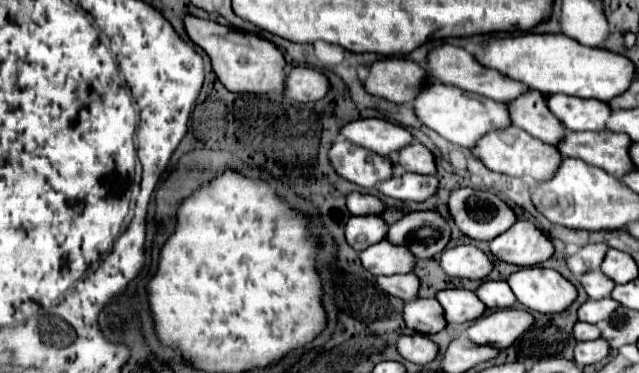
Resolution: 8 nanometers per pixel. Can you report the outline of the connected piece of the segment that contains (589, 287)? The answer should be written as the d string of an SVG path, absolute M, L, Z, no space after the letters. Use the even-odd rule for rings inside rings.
M593 270L593 272L587 272L581 276L581 284L585 286L589 298L593 300L599 300L599 298L605 298L611 294L611 290L615 288L615 282L605 278L605 274L601 274L601 270Z

